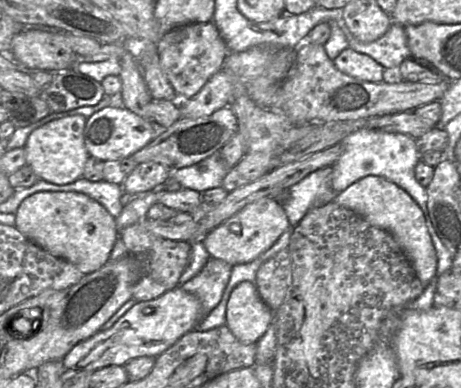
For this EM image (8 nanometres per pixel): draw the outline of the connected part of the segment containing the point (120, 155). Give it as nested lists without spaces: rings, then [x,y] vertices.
[[[111,106],[94,113],[87,119],[84,129],[84,143],[90,157],[97,158],[104,162],[118,160],[130,157],[147,146],[160,133],[162,133],[164,129],[167,128],[163,128],[157,123],[133,113],[124,106]]]

